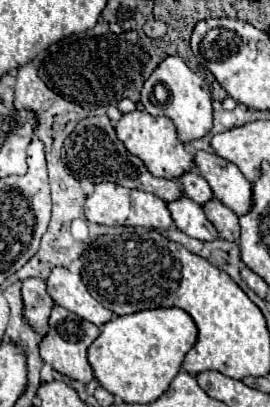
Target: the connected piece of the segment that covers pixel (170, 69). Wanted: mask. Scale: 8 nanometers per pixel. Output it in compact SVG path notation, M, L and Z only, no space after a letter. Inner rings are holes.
M166 57L158 65L158 69L148 77L148 81L144 83L144 89L142 89L142 105L146 107L146 111L150 115L170 117L174 121L174 125L176 125L178 139L182 143L190 143L190 141L202 139L206 133L212 131L212 99L210 99L210 87L180 57ZM156 83L166 85L166 89L170 91L170 97L168 97L168 101L164 105L152 101L152 89L154 89Z

